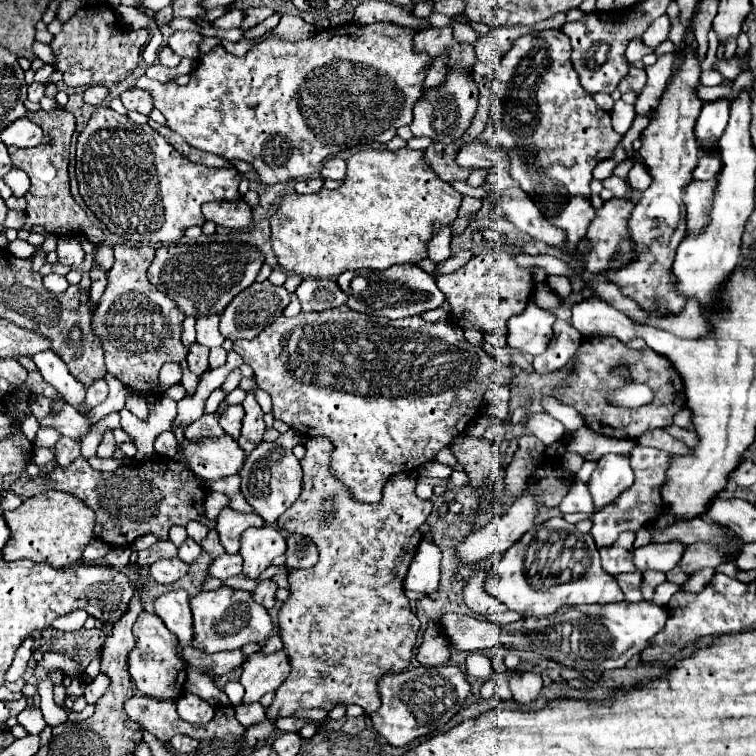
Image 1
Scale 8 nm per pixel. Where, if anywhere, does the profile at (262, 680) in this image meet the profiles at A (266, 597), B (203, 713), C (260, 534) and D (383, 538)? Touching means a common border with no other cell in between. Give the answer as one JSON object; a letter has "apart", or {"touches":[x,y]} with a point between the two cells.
{"A":"apart","B":"apart","C":"apart","D":{"touches":[289,665]}}

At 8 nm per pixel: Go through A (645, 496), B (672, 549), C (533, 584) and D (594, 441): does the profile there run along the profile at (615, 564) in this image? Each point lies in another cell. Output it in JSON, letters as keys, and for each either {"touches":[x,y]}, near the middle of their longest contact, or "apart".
{"A":{"touches":[617,538]},"B":{"touches":[633,560]},"C":{"touches":[602,567]},"D":"apart"}

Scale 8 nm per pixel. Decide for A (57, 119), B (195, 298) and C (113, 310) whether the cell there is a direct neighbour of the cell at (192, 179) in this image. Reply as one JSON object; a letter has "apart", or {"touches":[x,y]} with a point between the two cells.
{"A":{"touches":[100,222]},"B":{"touches":[166,245]},"C":{"touches":[138,245]}}

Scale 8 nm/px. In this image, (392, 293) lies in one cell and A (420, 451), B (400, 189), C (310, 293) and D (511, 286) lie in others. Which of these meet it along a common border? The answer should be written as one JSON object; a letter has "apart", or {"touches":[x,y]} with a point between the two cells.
{"A":{"touches":[380,315]},"B":{"touches":[376,269]},"C":{"touches":[342,290]},"D":{"touches":[439,287]}}

